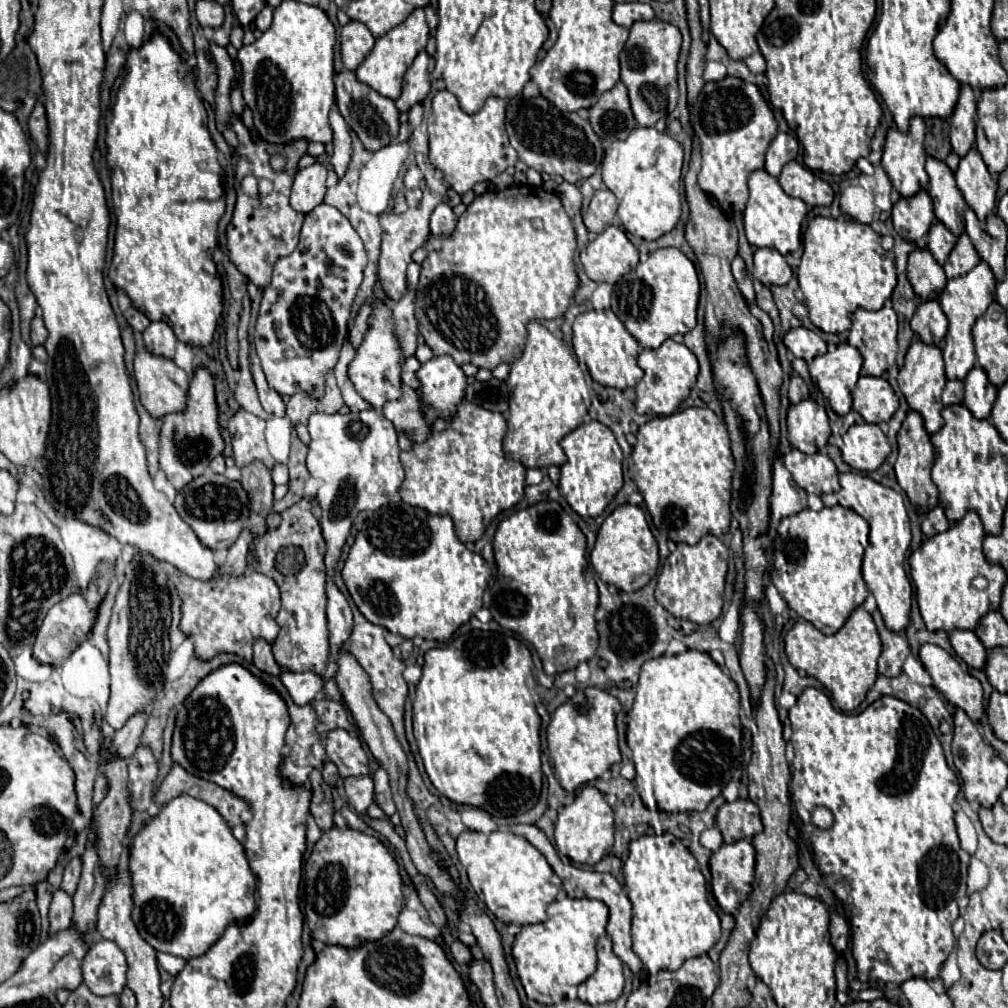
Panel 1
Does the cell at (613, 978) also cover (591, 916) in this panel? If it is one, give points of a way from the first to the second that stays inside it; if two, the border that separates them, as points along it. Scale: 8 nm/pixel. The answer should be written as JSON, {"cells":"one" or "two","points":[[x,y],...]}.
{"cells":"two","points":[[577,986],[581,985],[588,977],[595,973],[597,969],[597,942],[600,937],[607,934]]}

